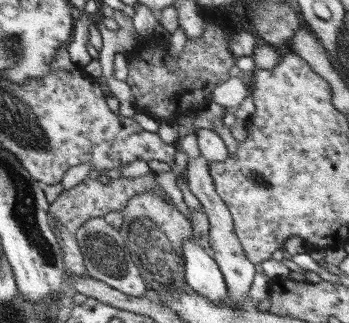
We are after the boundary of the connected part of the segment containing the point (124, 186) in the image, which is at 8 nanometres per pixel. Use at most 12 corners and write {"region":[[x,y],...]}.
{"region":[[152,171],[90,178],[50,204],[66,269],[88,277],[76,231],[123,211],[129,199],[161,193]]}

